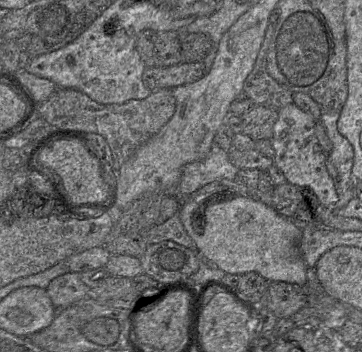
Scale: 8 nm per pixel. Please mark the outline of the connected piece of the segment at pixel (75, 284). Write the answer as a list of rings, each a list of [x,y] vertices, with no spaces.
[[[67,272],[54,278],[46,291],[57,310],[65,309],[76,302],[91,297],[89,288],[78,272]]]

